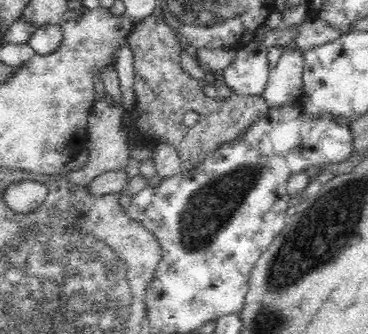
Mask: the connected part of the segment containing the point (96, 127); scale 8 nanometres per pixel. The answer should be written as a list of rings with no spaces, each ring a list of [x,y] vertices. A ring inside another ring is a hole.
[[[105,96],[101,101],[96,101],[91,109],[88,120],[88,161],[78,171],[67,172],[69,182],[75,182],[80,187],[86,187],[97,176],[106,171],[114,171],[125,168],[128,162],[127,134],[122,129],[122,120],[125,110],[120,104],[112,102],[110,97]]]

